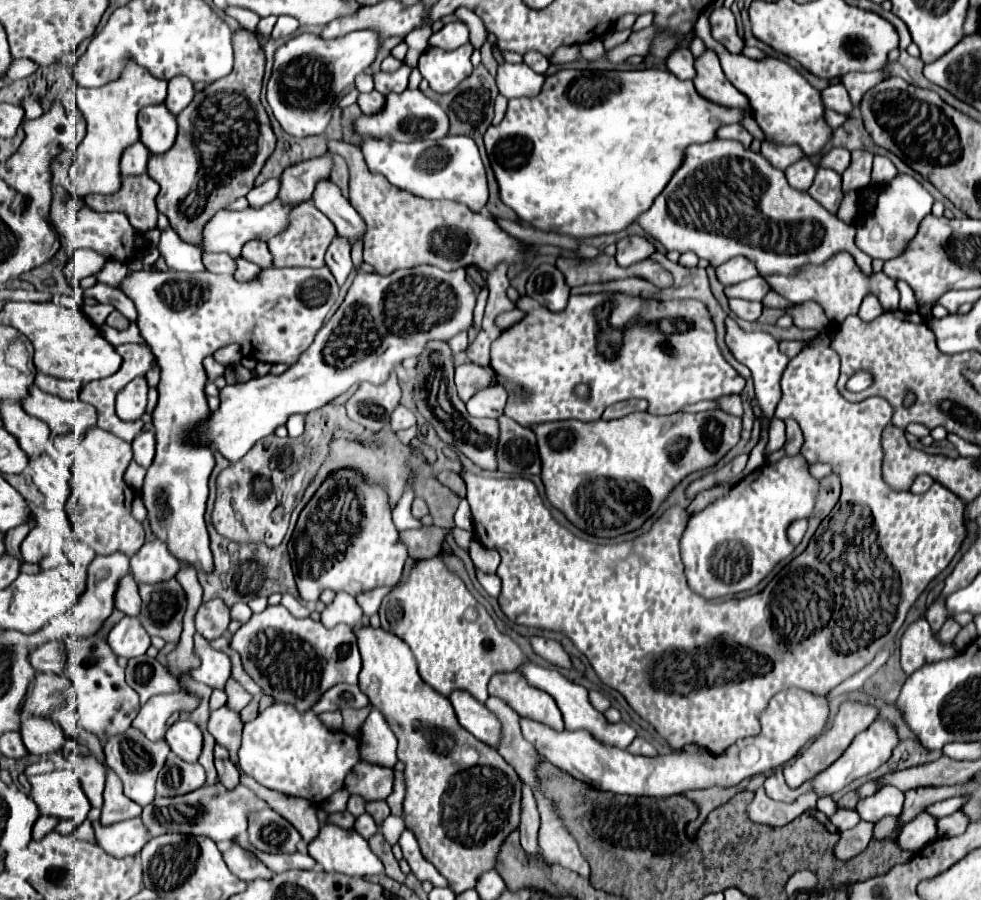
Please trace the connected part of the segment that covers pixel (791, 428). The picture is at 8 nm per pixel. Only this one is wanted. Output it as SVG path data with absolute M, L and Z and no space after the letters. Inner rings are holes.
M786 419L786 455L794 457L794 455L800 455L800 449L802 449L802 431L800 431L800 425L794 421L794 419Z

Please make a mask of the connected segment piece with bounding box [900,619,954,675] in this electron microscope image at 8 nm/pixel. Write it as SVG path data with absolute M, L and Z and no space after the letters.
M926 619L914 621L904 631L900 651L902 651L902 671L906 675L926 663L934 663L954 655L954 651L948 651L948 647L942 647L940 643L936 643Z

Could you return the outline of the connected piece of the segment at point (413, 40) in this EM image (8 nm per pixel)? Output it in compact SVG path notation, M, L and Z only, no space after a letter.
M430 25L424 27L424 29L418 29L418 31L412 31L410 35L406 35L406 43L408 43L408 53L406 53L406 59L404 63L412 69L416 69L418 65L418 57L422 55L422 51L426 51L428 47L428 37L432 35L432 29Z

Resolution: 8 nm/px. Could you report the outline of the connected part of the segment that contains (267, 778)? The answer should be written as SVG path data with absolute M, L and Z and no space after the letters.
M274 703L254 721L244 723L238 767L260 785L284 795L302 797L320 805L326 797L344 789L344 781L356 763L360 763L356 737L328 729L314 711L298 713L292 705Z

